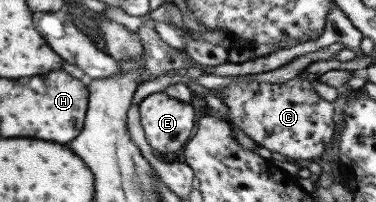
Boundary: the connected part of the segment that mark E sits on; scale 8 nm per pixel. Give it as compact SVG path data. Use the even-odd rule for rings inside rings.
M165 91L147 95L139 104L145 138L160 153L176 153L192 137L196 113L192 104L182 103Z

